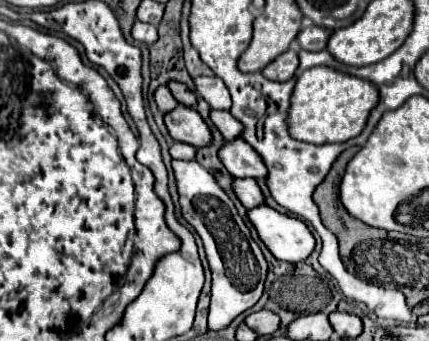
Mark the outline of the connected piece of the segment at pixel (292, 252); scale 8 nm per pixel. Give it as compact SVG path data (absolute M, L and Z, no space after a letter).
M270 206L248 210L248 218L256 226L262 242L278 260L292 264L302 262L316 246L312 232L302 220L280 214Z

